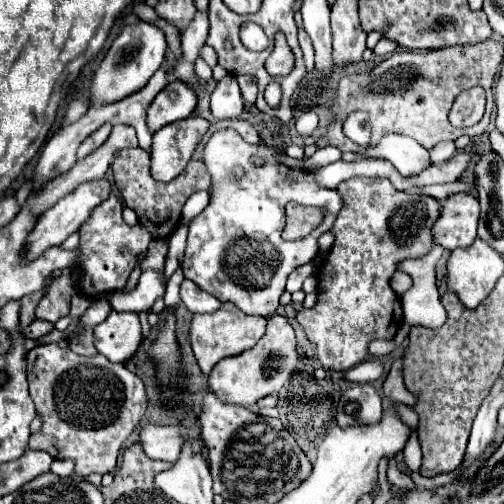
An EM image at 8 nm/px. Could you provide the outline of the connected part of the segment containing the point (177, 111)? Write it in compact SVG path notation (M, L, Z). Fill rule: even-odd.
M172 80L150 104L148 108L148 128L152 134L158 132L162 126L188 118L196 108L194 92L180 80Z

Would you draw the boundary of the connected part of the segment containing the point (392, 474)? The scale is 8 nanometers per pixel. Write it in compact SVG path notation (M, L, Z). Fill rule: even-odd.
M390 458L390 460L388 460L386 476L388 476L388 482L390 482L394 488L398 488L398 490L414 488L412 478L410 478L406 472L400 472L400 470L398 470L398 466L396 466L396 460L394 460L394 458Z

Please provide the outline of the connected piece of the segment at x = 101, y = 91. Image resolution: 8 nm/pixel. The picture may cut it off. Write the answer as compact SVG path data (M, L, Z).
M138 22L138 24L124 26L94 74L94 80L88 92L92 106L110 104L138 92L142 86L146 86L150 76L162 66L164 52L166 52L166 38L156 24Z

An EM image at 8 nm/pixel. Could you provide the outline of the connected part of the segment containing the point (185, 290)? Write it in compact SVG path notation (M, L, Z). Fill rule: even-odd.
M192 280L182 282L180 298L190 312L216 312L222 306L222 302L216 296L204 292Z

